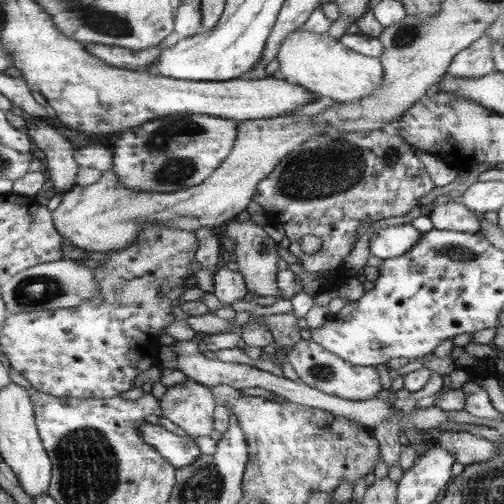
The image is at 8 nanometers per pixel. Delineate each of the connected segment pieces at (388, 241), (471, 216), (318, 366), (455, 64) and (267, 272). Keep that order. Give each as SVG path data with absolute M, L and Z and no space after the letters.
M411 223L377 229L369 239L370 252L383 260L394 259L411 250L422 234Z
M452 201L445 204L437 204L429 212L429 217L435 229L475 234L482 230L482 221L478 214L463 203Z
M312 338L309 340L301 339L288 352L287 358L299 380L333 396L345 398L345 400L369 400L375 398L383 390L381 376L379 376L377 368L354 365L343 357L329 352Z
M489 36L479 38L470 48L455 56L447 74L453 78L483 78L496 73L493 59L493 40Z
M233 219L223 227L223 232L229 236L235 244L233 256L237 256L234 260L237 261L240 273L246 280L249 293L255 294L258 297L272 296L277 300L282 298L281 290L278 288L278 272L280 271L279 254L280 243L269 236L269 233L255 222L250 220Z

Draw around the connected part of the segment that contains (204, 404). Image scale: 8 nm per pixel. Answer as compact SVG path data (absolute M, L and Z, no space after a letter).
M186 379L167 387L160 398L163 415L178 424L189 437L209 436L215 428L217 406L209 386L197 380Z

